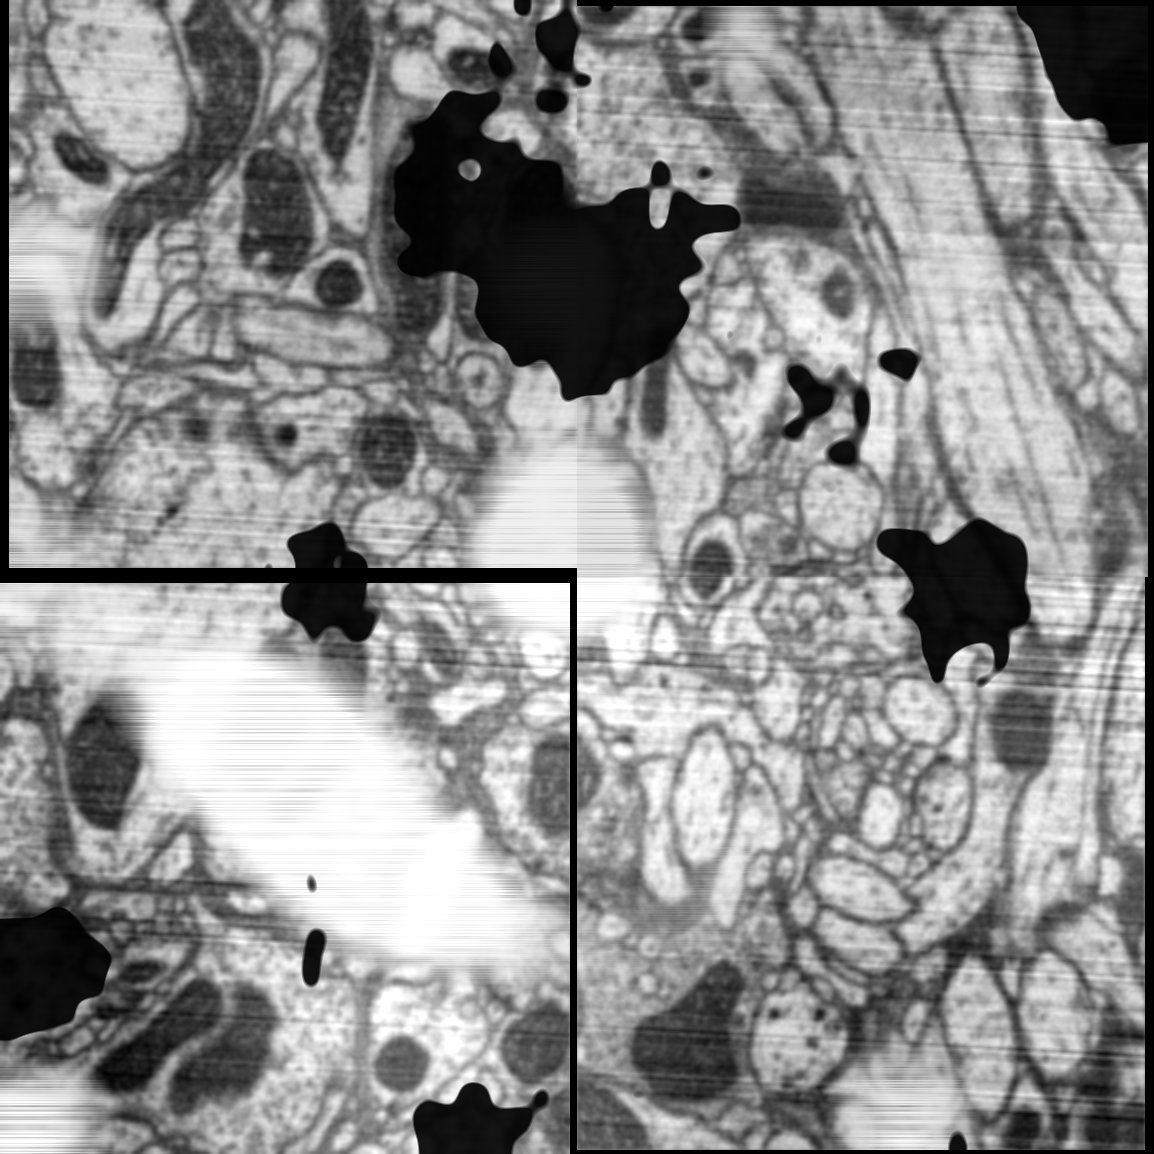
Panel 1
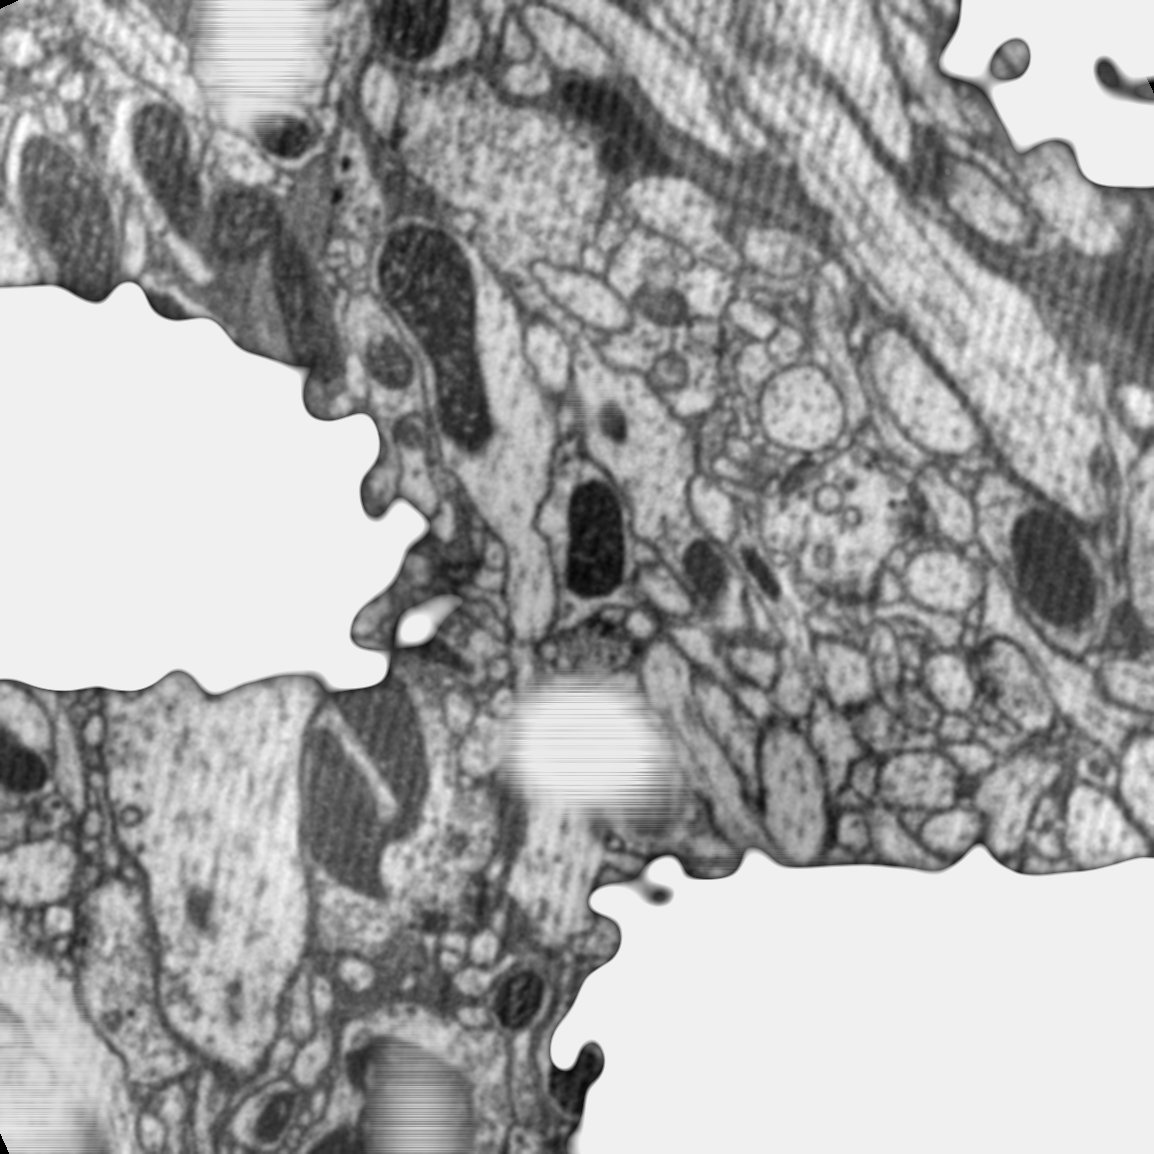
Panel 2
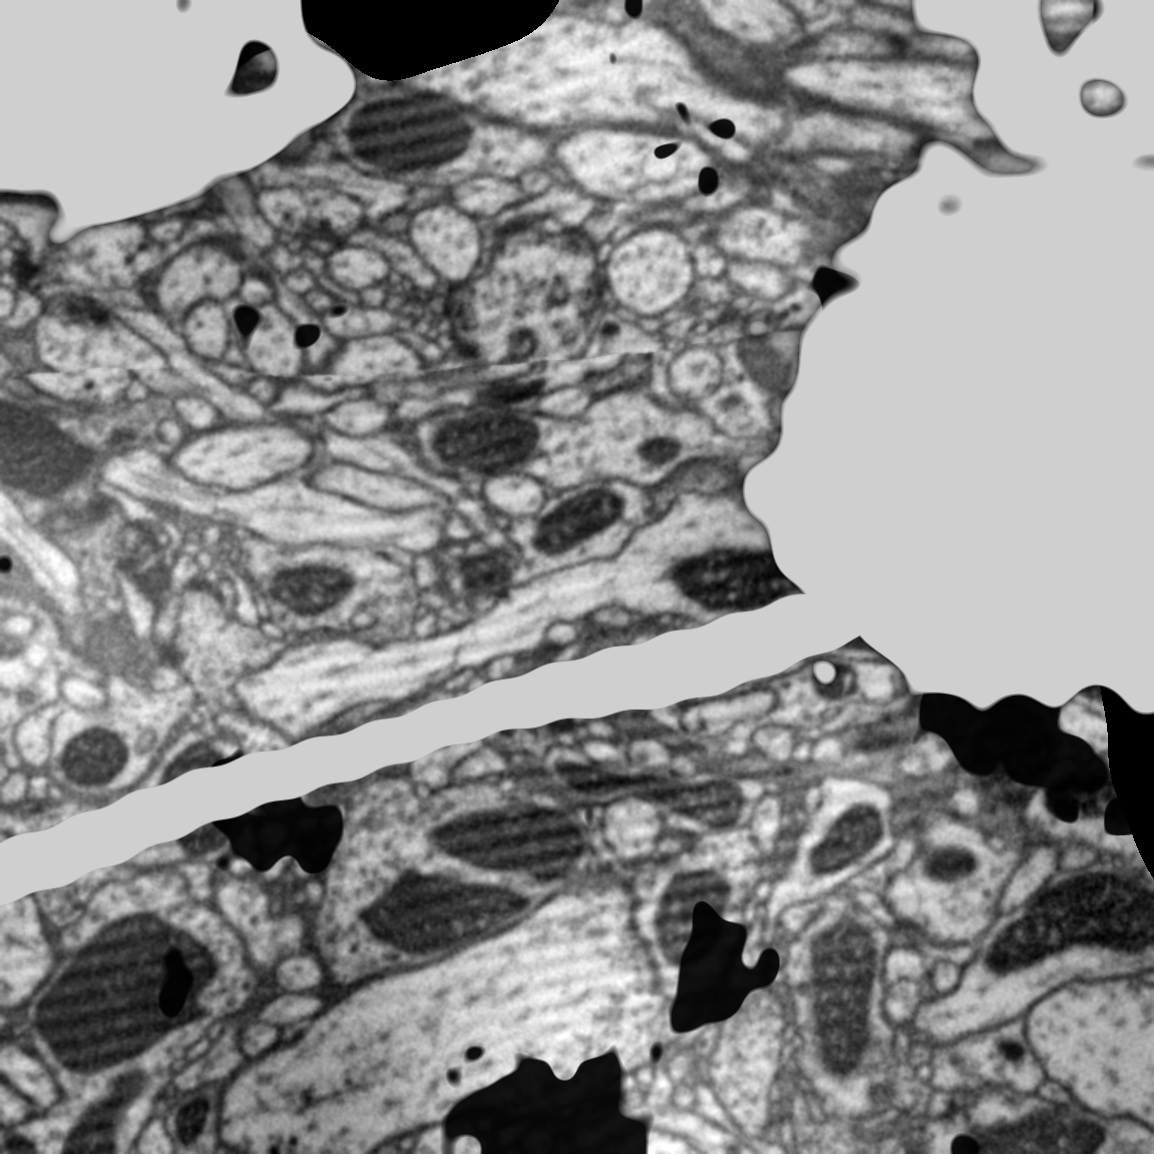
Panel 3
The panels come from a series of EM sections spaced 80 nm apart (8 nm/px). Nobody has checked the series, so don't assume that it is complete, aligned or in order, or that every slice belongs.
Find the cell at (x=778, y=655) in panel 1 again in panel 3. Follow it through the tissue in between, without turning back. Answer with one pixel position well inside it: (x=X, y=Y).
(x=368, y=364)

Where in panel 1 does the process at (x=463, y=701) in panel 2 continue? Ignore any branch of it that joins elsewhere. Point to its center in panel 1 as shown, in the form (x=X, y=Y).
(x=404, y=647)

